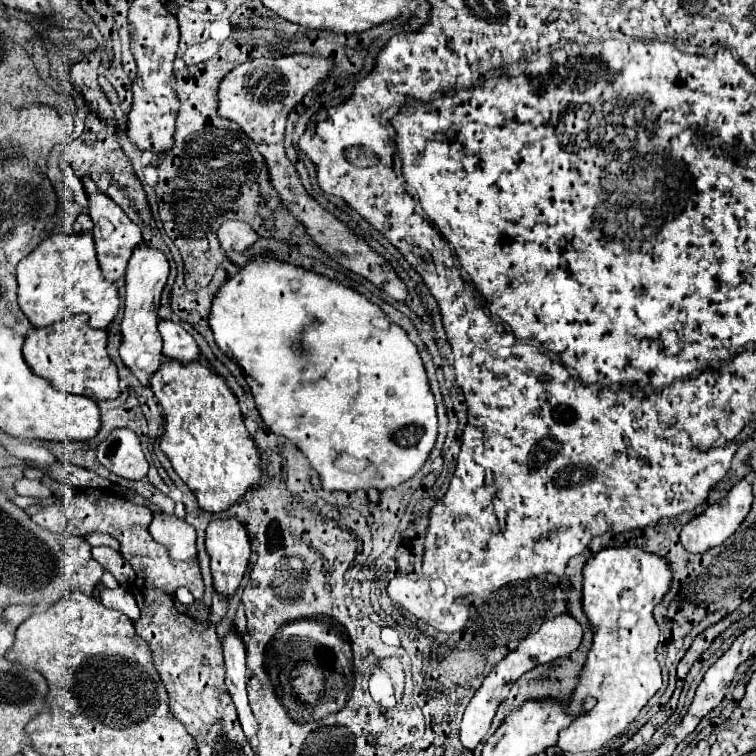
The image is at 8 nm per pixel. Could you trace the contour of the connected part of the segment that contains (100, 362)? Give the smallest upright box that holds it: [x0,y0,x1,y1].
[24,315,120,401]

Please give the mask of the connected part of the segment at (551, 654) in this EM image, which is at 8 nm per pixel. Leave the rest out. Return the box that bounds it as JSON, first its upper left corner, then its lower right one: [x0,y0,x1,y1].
[460,615,584,749]

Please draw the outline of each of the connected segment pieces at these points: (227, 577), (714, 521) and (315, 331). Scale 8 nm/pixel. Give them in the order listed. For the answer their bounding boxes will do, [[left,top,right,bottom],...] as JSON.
[[206,519,252,597],[680,481,752,555],[208,255,438,493]]

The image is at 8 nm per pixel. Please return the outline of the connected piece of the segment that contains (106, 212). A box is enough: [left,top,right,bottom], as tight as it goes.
[82,177,142,283]

